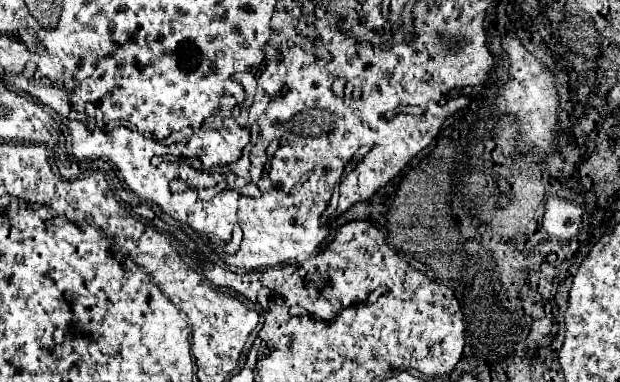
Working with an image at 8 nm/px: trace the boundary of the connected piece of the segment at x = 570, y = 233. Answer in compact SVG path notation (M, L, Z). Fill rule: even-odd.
M550 197L546 201L544 213L544 229L548 235L558 239L572 239L578 235L582 225L582 207L574 201L566 201L562 197Z

